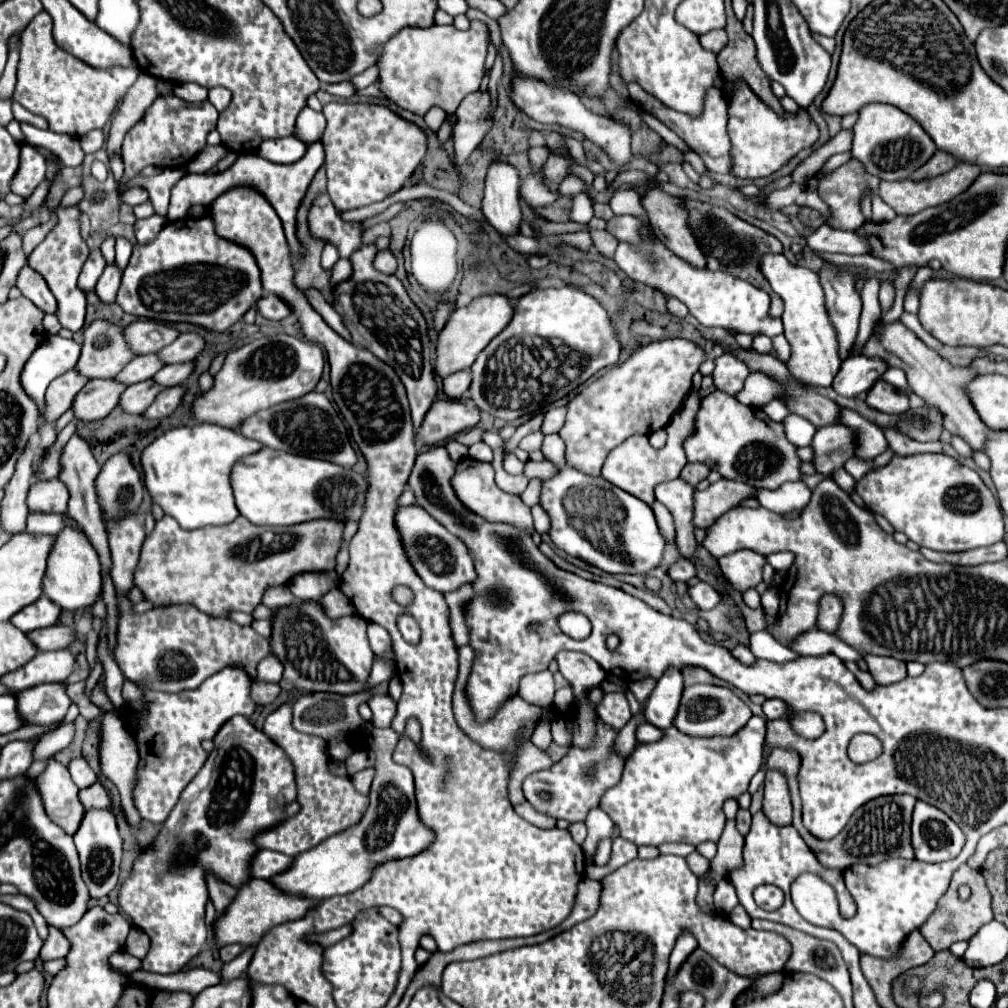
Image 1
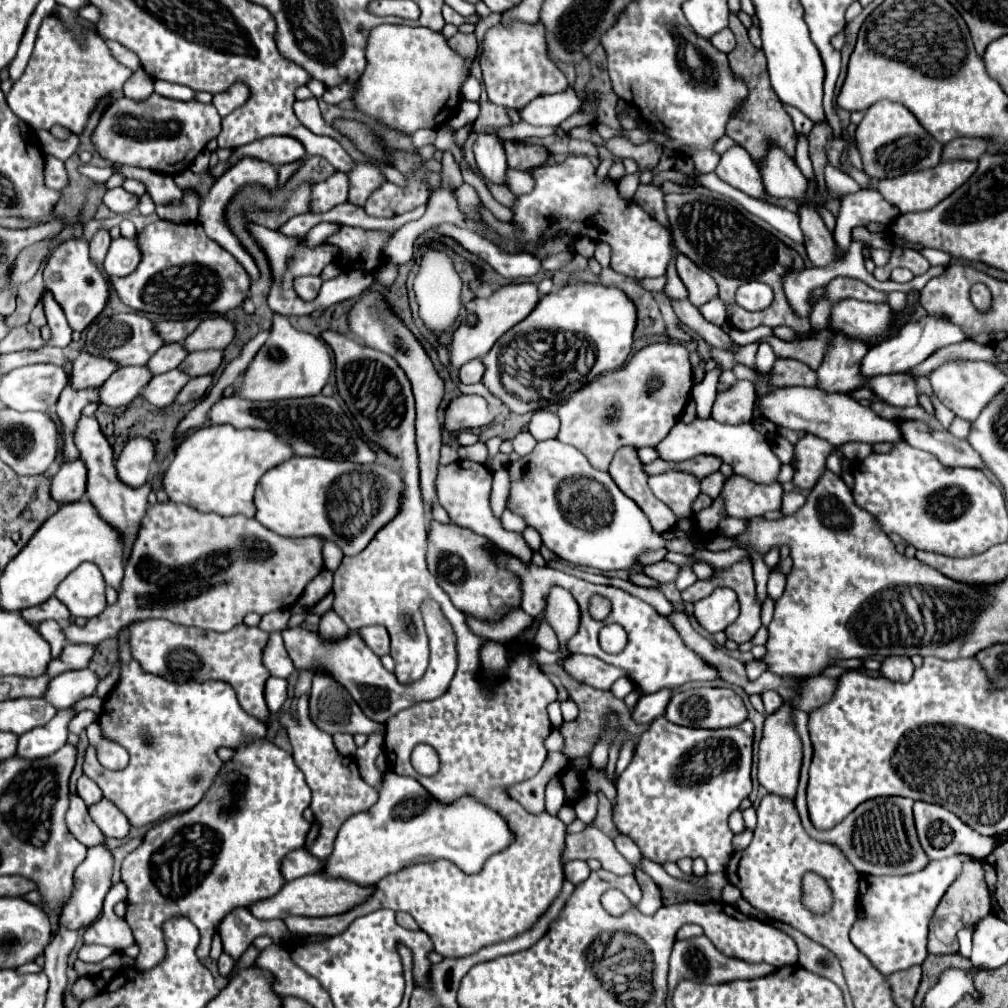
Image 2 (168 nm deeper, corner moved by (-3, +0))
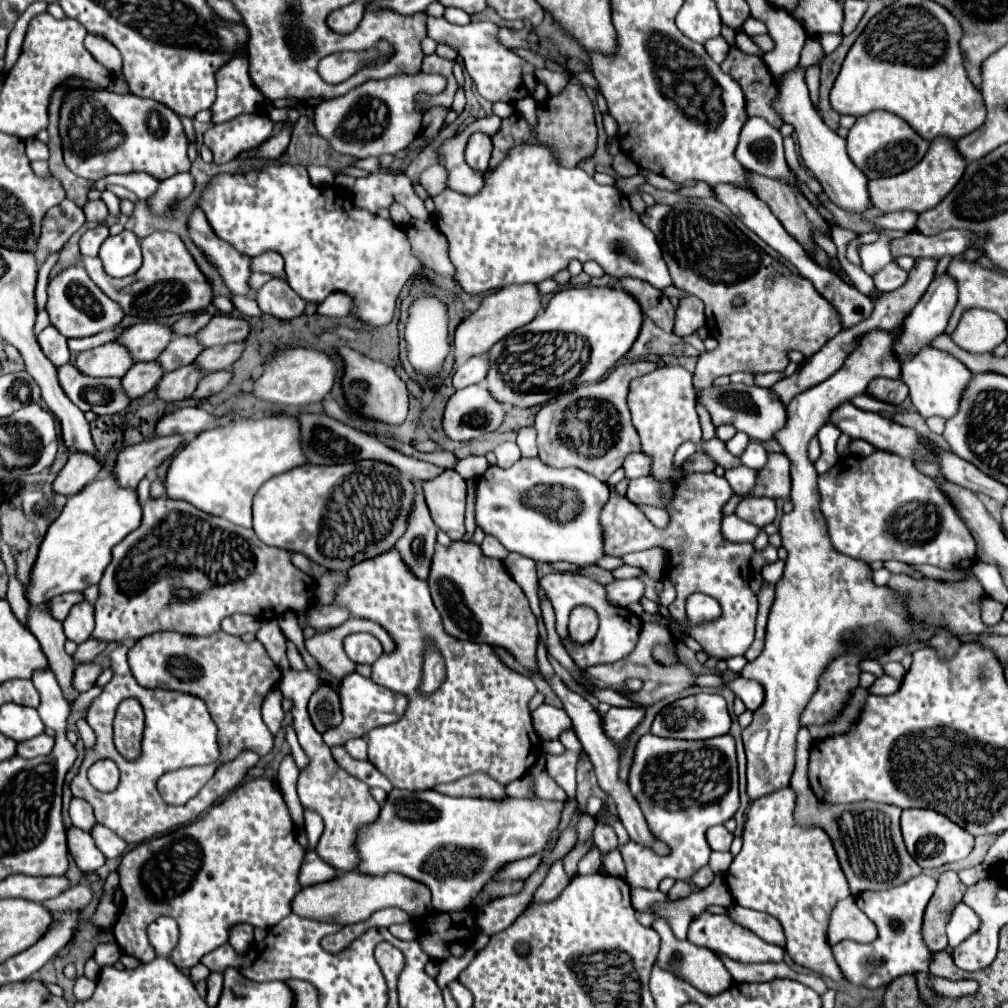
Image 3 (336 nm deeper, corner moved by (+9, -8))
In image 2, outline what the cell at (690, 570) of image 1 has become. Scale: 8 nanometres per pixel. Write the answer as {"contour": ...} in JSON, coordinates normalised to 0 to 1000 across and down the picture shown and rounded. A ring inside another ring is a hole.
{"contour":[[[656,556],[656,558],[652,558],[652,560],[640,562],[640,563],[638,563],[638,569],[644,571],[644,573],[648,573],[648,575],[654,577],[654,579],[660,579],[660,577],[668,577],[668,575],[672,573],[674,562]]]}

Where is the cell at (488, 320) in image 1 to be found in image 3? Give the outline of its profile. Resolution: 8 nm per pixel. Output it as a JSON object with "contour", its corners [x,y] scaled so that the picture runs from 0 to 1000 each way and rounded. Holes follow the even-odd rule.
{"contour":[[[531,282],[501,284],[479,296],[471,310],[465,310],[451,327],[451,359],[465,357],[467,353],[479,353],[491,339],[501,335],[505,329],[525,321],[537,306],[537,296]]]}

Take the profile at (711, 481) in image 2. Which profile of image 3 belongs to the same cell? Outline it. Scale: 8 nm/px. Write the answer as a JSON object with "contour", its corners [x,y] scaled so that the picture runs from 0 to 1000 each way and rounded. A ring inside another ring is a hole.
{"contour":[[[731,462],[731,464],[721,466],[718,473],[725,480],[725,484],[729,486],[731,492],[739,492],[745,488],[745,484],[749,484],[751,466],[741,464],[741,462]]]}

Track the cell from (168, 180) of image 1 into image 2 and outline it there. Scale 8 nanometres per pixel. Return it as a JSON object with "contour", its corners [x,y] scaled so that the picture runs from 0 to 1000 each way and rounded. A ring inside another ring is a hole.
{"contour":[[[66,238],[53,246],[45,262],[45,284],[53,292],[55,300],[63,306],[68,323],[76,329],[82,329],[106,304],[110,294],[110,284],[102,270],[88,256],[88,242],[84,238]]]}

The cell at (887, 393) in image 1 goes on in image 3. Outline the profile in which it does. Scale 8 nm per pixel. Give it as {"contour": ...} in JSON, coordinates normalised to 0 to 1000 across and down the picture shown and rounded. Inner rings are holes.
{"contour":[[[868,375],[864,377],[864,381],[860,383],[860,391],[866,393],[868,397],[874,399],[882,399],[886,403],[892,403],[898,393],[902,391],[900,383],[894,377],[882,377],[882,375]]]}

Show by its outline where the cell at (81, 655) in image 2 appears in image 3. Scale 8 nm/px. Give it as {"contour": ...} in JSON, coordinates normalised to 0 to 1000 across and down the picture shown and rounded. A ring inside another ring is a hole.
{"contour":[[[88,633],[88,635],[84,635],[82,639],[76,641],[76,647],[72,649],[72,653],[76,655],[76,659],[80,659],[80,657],[92,657],[104,645],[104,641],[106,641],[104,637]]]}

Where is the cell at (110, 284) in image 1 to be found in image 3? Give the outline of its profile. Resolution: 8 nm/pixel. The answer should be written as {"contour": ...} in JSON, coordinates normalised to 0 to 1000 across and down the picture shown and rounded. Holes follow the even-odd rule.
{"contour":[[[122,228],[116,234],[108,234],[98,248],[102,268],[112,276],[132,272],[140,264],[138,236],[130,228]]]}

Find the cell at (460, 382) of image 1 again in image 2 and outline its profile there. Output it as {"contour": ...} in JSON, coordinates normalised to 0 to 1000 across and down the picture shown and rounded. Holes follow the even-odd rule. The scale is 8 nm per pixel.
{"contour":[[[473,355],[473,357],[467,357],[467,359],[459,361],[455,373],[457,373],[457,379],[459,379],[459,381],[473,381],[473,379],[477,379],[479,369],[481,369],[481,363],[479,363],[479,359]]]}

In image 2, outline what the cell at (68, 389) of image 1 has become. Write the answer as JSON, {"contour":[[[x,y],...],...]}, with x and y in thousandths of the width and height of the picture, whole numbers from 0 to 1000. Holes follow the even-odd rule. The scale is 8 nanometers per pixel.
{"contour":[[[82,347],[76,357],[72,359],[72,377],[74,385],[86,385],[86,383],[98,383],[102,381],[118,361],[114,357],[102,355],[102,353],[92,353],[86,347]]]}

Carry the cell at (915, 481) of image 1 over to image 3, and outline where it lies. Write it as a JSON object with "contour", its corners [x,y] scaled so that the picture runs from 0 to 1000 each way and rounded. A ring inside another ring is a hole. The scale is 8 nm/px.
{"contour":[[[868,446],[864,452],[836,452],[832,458],[816,472],[813,472],[814,488],[814,508],[822,522],[822,532],[826,542],[846,554],[858,558],[880,558],[892,556],[898,560],[926,560],[936,565],[957,563],[969,556],[967,534],[963,526],[949,510],[943,494],[932,484],[928,474],[912,468],[904,456],[892,454],[890,450]]]}

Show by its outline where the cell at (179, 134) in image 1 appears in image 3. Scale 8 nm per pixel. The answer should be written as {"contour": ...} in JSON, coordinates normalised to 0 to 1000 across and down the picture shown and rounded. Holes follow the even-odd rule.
{"contour":[[[70,89],[61,107],[59,131],[64,163],[70,171],[86,179],[100,179],[108,173],[146,171],[156,179],[186,171],[188,137],[170,107],[156,99],[134,93],[112,93],[108,89]]]}

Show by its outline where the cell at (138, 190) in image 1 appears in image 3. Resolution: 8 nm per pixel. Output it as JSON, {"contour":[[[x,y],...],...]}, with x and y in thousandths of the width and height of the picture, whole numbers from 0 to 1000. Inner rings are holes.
{"contour":[[[88,198],[84,204],[82,204],[82,210],[86,214],[88,220],[102,220],[106,216],[106,204],[102,198]]]}

